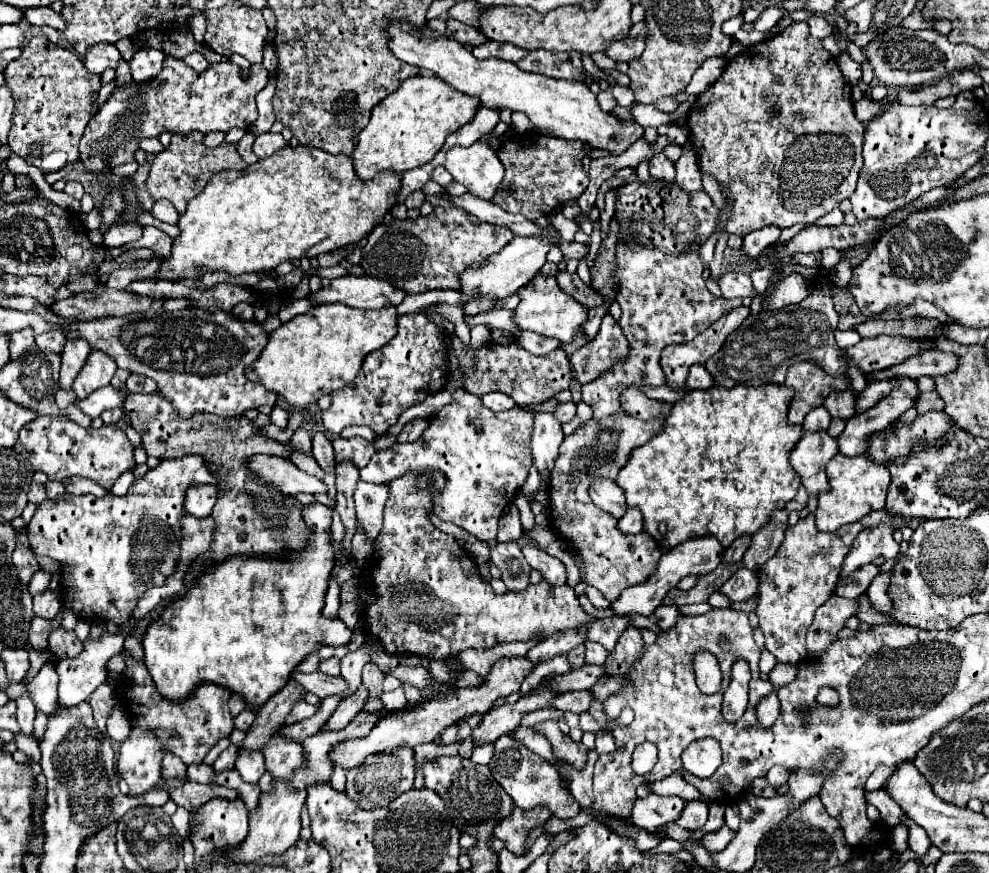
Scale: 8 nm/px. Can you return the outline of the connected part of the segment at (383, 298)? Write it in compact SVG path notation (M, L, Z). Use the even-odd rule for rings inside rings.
M338 277L332 279L328 287L318 289L306 299L316 305L326 303L344 303L348 307L362 309L382 309L386 305L400 305L406 293L398 289L390 289L386 281L378 281L374 277Z

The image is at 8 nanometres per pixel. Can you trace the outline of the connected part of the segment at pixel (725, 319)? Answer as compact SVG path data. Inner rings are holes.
M736 307L730 313L722 315L714 325L710 325L710 329L706 329L704 333L694 337L694 341L686 343L686 345L666 347L660 357L660 365L666 375L666 385L674 391L688 389L686 387L688 369L694 363L706 363L714 353L718 353L718 349L726 341L728 333L738 329L738 325L748 315L750 315L750 307Z

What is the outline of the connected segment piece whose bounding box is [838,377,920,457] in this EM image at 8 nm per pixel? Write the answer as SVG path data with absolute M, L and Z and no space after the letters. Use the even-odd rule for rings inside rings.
M896 377L896 381L898 387L888 397L880 399L872 409L864 411L862 415L848 419L844 433L838 437L840 453L848 457L864 453L868 449L870 435L886 429L890 423L894 423L894 419L898 419L914 405L914 399L920 393L918 383L910 377Z

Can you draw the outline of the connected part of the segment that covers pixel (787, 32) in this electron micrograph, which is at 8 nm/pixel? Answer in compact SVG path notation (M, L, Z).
M792 23L780 35L776 35L772 39L766 39L766 41L760 41L752 47L746 47L746 51L742 55L738 55L736 59L732 59L728 63L728 67L724 69L720 79L714 85L710 85L700 95L700 99L692 105L688 121L690 121L688 123L690 141L692 141L694 151L700 157L702 169L706 173L716 175L720 185L730 185L730 191L734 193L734 205L732 205L732 215L730 215L730 221L728 221L728 233L744 237L744 235L748 235L752 231L758 231L762 227L768 227L768 225L776 225L780 229L792 227L796 223L810 225L816 219L830 213L832 209L836 209L856 189L856 179L858 179L858 173L862 169L862 133L864 133L864 125L860 125L860 121L854 117L852 85L844 79L844 75L842 75L842 71L836 63L836 57L830 55L816 37L810 37L806 23Z

